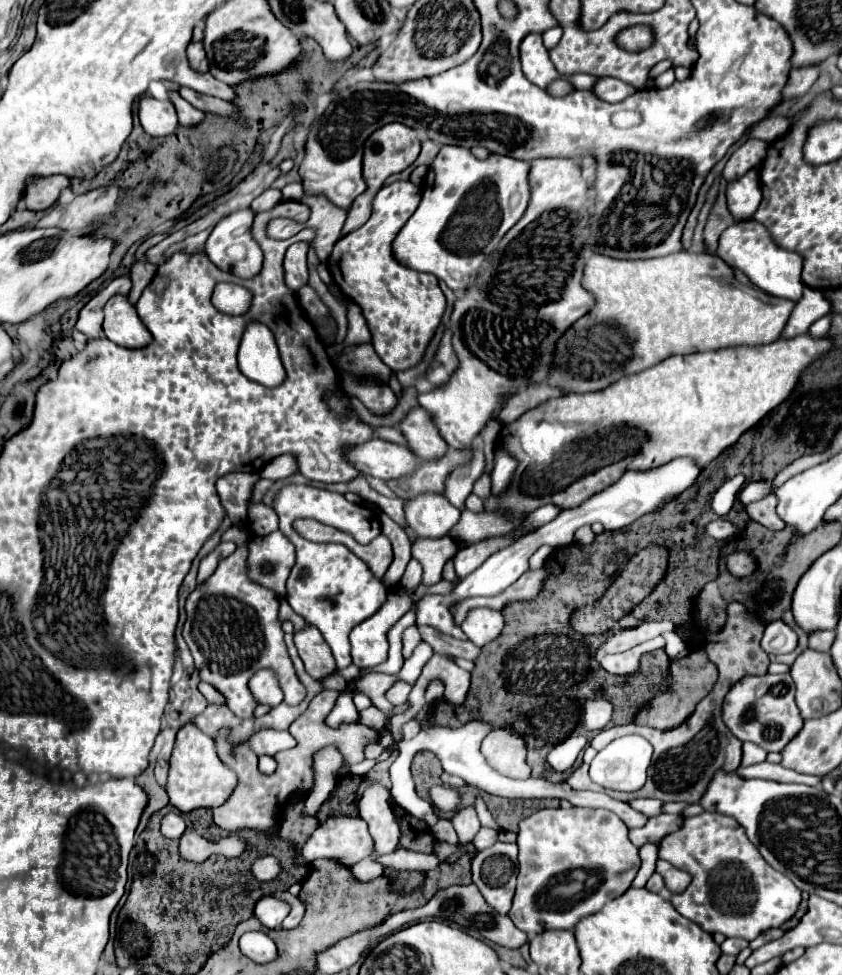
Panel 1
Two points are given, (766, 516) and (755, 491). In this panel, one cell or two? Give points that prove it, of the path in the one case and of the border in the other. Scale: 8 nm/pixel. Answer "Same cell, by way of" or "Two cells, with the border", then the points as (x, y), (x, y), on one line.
Two cells, with the border (747, 505), (760, 501), (765, 495), (774, 492)

